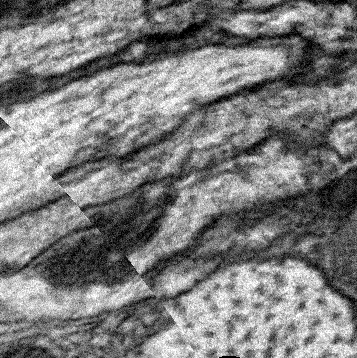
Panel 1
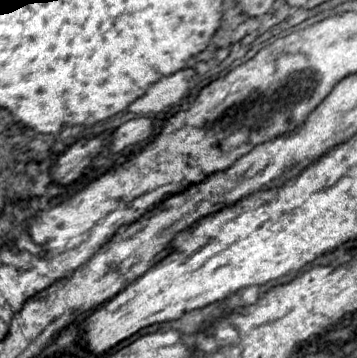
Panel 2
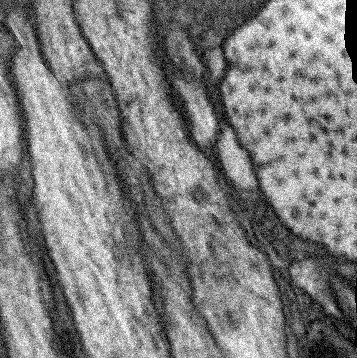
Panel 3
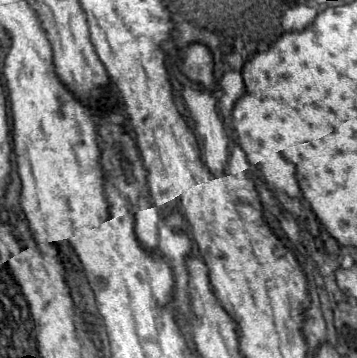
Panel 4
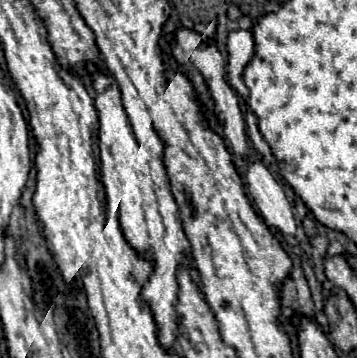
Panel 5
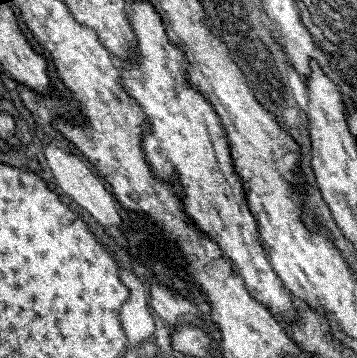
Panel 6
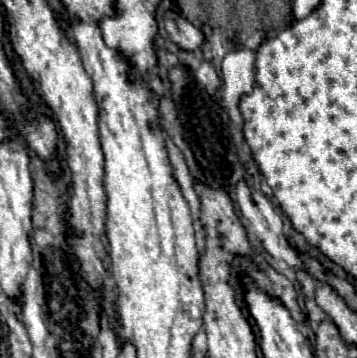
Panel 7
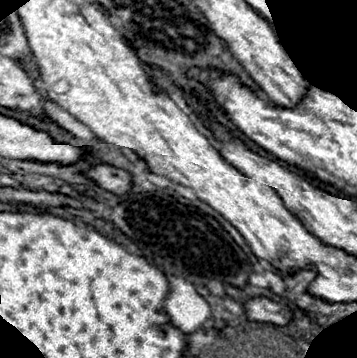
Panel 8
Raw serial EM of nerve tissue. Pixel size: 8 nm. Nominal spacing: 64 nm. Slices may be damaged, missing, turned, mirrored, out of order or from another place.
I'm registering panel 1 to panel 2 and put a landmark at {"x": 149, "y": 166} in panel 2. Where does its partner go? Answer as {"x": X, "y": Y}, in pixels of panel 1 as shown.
{"x": 211, "y": 198}

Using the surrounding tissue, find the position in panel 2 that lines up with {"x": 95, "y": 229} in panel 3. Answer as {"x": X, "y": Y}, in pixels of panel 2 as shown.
{"x": 245, "y": 240}

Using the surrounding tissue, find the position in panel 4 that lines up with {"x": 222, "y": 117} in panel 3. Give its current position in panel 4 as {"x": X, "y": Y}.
{"x": 234, "y": 142}

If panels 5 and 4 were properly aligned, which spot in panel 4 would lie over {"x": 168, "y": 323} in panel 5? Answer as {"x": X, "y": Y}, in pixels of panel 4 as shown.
{"x": 185, "y": 338}

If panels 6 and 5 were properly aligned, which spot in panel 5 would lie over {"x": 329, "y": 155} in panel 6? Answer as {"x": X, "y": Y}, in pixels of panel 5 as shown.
{"x": 10, "y": 184}

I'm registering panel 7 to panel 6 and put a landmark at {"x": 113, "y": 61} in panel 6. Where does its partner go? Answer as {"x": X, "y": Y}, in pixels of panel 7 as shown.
{"x": 202, "y": 332}

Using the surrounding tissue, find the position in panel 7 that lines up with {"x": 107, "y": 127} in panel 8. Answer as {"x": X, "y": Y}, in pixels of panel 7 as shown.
{"x": 180, "y": 246}

